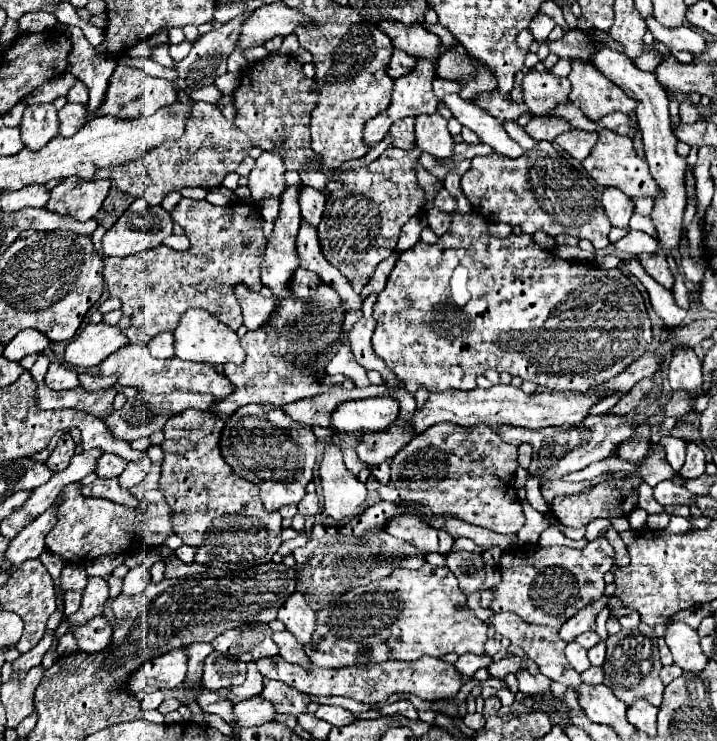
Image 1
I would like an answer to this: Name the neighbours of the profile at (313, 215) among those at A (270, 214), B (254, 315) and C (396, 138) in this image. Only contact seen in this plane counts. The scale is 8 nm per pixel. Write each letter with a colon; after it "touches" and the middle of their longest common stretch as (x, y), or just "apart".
A: apart
B: apart
C: apart

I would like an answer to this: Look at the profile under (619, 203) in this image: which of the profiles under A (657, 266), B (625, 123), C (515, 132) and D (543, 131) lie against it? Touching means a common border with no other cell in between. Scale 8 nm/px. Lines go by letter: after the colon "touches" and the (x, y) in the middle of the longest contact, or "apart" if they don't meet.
A: apart
B: apart
C: apart
D: apart

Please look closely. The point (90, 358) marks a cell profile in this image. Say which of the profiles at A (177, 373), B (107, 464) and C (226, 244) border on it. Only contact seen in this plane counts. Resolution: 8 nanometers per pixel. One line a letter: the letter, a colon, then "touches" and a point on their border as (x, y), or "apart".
A: touches (112, 353)
B: apart
C: touches (123, 333)

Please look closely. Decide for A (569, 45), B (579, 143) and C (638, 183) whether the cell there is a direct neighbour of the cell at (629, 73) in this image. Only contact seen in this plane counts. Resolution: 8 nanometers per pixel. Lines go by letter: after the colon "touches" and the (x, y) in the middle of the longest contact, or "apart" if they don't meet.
A: touches (590, 51)
B: apart
C: touches (653, 178)

